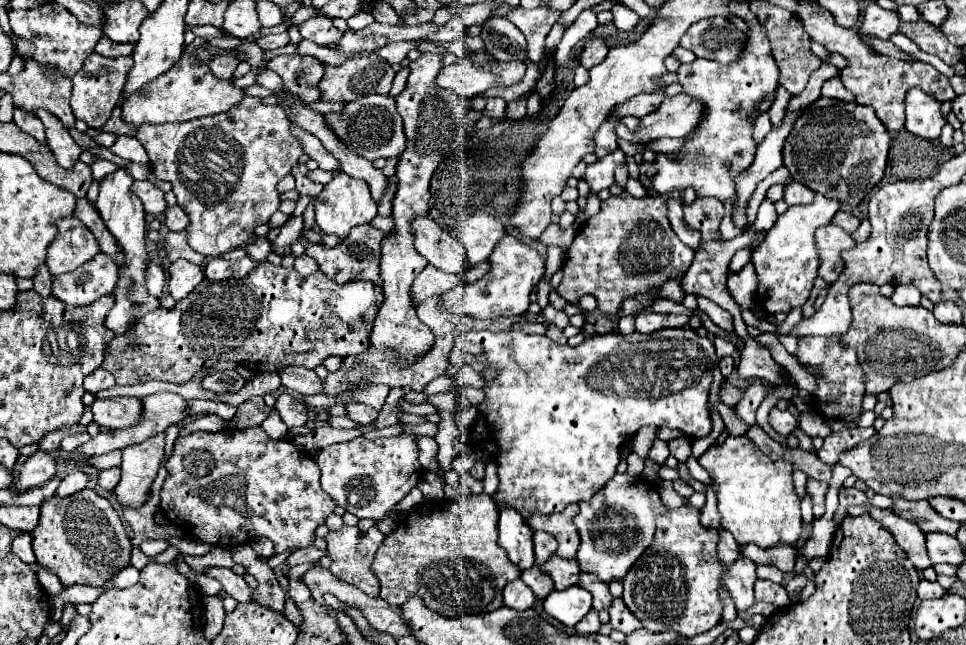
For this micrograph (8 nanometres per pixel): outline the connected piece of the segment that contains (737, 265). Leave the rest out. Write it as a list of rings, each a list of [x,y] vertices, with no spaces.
[[[740,249],[732,257],[728,269],[736,273],[740,271],[750,261],[751,261],[751,250]]]

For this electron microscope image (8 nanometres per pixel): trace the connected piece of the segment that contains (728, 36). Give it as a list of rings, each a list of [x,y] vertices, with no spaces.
[[[712,17],[694,23],[680,39],[684,49],[690,49],[696,57],[712,59],[722,65],[732,63],[740,51],[740,31],[726,17]]]

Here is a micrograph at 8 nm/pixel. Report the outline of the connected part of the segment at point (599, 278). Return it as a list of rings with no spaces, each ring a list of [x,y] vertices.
[[[626,191],[618,197],[610,195],[606,201],[600,205],[600,213],[590,217],[576,233],[574,243],[566,251],[566,263],[564,263],[564,277],[562,283],[558,285],[558,293],[568,301],[568,303],[578,303],[578,299],[586,293],[594,295],[598,301],[598,309],[606,315],[618,315],[618,309],[626,297],[632,297],[636,293],[644,293],[650,289],[656,289],[662,285],[666,279],[680,277],[688,271],[694,251],[684,245],[676,233],[670,227],[668,221],[668,199],[680,199],[682,191],[670,191],[668,195],[658,195],[658,197],[632,197]]]

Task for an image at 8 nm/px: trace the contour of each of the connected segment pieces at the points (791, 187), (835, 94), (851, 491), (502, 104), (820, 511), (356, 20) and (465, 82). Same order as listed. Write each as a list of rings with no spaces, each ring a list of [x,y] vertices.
[[[790,181],[784,189],[784,201],[792,207],[792,205],[808,205],[812,203],[814,199],[814,191],[808,189],[806,185],[802,183],[796,183],[796,181]]]
[[[840,77],[828,79],[828,83],[824,83],[822,97],[832,97],[832,99],[840,99],[840,101],[854,101],[854,95],[844,87],[844,83],[840,83]]]
[[[840,487],[838,499],[840,499],[840,503],[838,503],[838,509],[834,513],[834,521],[836,523],[842,523],[846,519],[846,515],[848,515],[848,509],[850,507],[856,507],[856,505],[864,505],[866,503],[866,493],[858,491],[854,487]]]
[[[492,97],[492,99],[488,99],[488,103],[486,103],[482,113],[486,117],[490,117],[490,119],[502,119],[504,111],[506,111],[506,101],[500,99],[500,97]]]
[[[808,479],[806,481],[806,493],[810,495],[812,499],[812,505],[814,505],[814,517],[822,517],[824,515],[824,497],[828,493],[828,483],[822,483],[822,481],[816,481],[816,479]]]
[[[364,11],[358,12],[358,15],[347,19],[347,25],[350,29],[359,30],[375,22],[374,17]]]
[[[462,57],[440,69],[436,87],[452,91],[458,97],[474,97],[490,87],[496,87],[496,77],[492,73],[480,71],[468,57]]]

